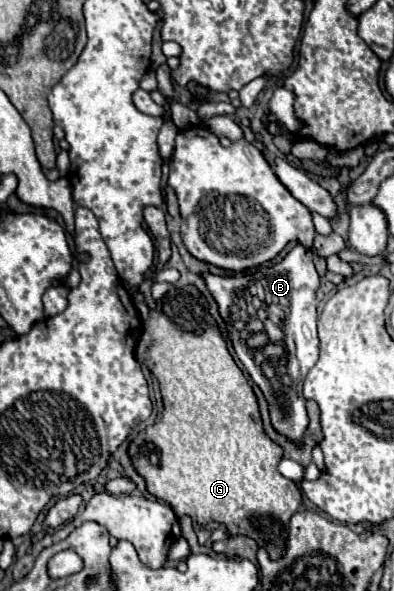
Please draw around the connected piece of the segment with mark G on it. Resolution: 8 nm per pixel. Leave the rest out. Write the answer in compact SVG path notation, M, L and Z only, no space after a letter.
M186 285L186 287L180 287L180 289L168 291L162 299L158 299L158 301L156 301L156 309L150 311L150 315L148 315L148 319L146 319L146 323L144 323L144 331L142 331L142 337L140 337L136 355L138 355L138 359L142 359L142 361L148 365L148 369L150 369L150 371L154 373L154 377L158 379L160 391L162 391L162 399L164 399L164 413L162 413L162 419L156 421L152 427L146 427L146 435L134 435L134 437L130 439L130 447L128 447L136 471L146 479L148 491L150 491L152 495L156 495L158 499L166 501L166 503L174 509L174 513L176 513L178 517L188 515L188 517L192 517L192 521L196 521L198 525L208 525L208 523L212 523L212 521L224 523L230 535L246 535L246 537L252 537L260 547L268 549L270 553L274 551L274 557L276 557L276 559L278 559L278 555L282 557L282 555L286 553L288 521L290 521L290 517L292 517L294 513L298 513L298 511L302 509L302 493L300 493L300 489L298 489L298 485L296 485L294 481L282 477L280 471L278 471L278 463L280 463L280 459L284 457L284 449L282 449L278 443L274 443L274 441L266 435L266 431L264 431L264 427L262 427L262 417L260 417L260 409L258 409L258 399L256 399L256 395L254 395L254 391L252 391L252 387L250 387L250 383L246 381L244 373L238 369L236 361L234 361L232 355L228 353L226 341L224 341L224 337L222 337L222 333L220 333L216 321L212 319L210 311L208 311L208 301L206 301L206 297L204 297L194 285Z

